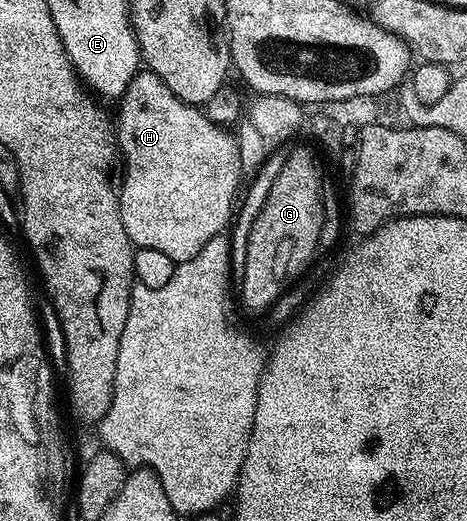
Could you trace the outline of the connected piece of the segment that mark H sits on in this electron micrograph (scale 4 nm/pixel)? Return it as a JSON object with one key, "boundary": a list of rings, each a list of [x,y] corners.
{"boundary":[[[138,71],[134,75],[134,79],[130,79],[126,91],[118,98],[118,105],[120,105],[120,114],[115,114],[114,125],[122,161],[124,157],[124,182],[118,185],[122,227],[126,227],[126,235],[132,240],[132,244],[136,249],[162,251],[162,255],[170,255],[170,259],[177,263],[194,259],[194,255],[198,255],[198,251],[202,251],[202,247],[206,247],[206,243],[210,243],[210,239],[221,236],[229,228],[230,222],[233,220],[234,206],[238,201],[236,188],[240,185],[240,172],[242,172],[239,140],[233,134],[231,137],[228,134],[231,132],[225,126],[215,125],[204,114],[203,108],[178,99],[178,95],[174,95],[174,91],[170,91],[170,87],[166,87],[166,83],[162,83],[162,79],[158,79],[158,75],[147,71]]]}

